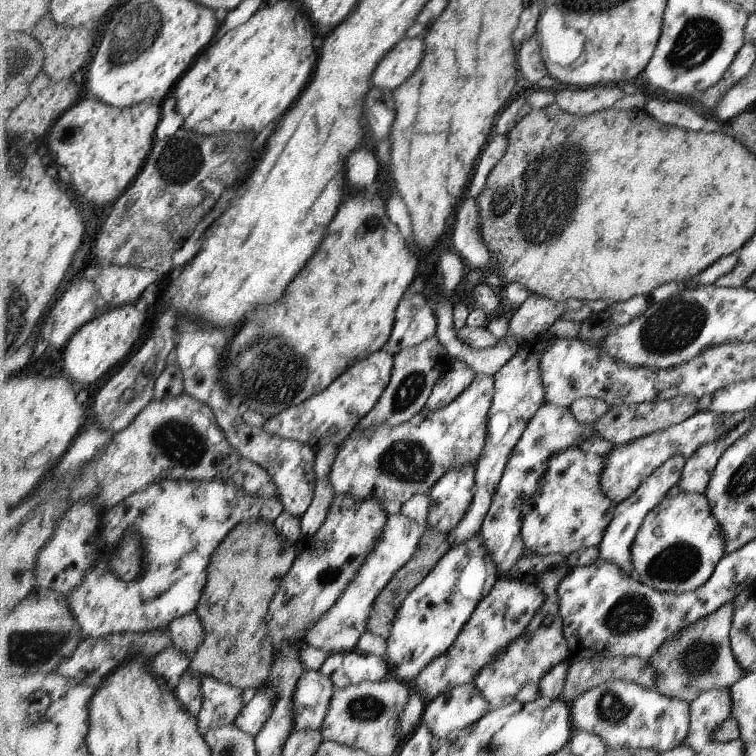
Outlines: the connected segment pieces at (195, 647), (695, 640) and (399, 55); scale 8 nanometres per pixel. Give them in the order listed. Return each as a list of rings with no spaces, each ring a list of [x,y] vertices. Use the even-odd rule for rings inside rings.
[[[197,611],[174,621],[168,630],[172,633],[177,650],[192,660],[207,639],[206,629]]]
[[[733,602],[723,604],[715,613],[694,625],[679,631],[650,658],[651,667],[657,672],[657,688],[663,695],[684,699],[691,703],[702,692],[713,688],[729,689],[744,672],[731,650],[731,626],[735,606]]]
[[[406,36],[404,42],[400,42],[400,46],[396,46],[396,50],[388,54],[388,58],[384,58],[380,70],[372,74],[372,82],[380,90],[398,88],[416,70],[416,66],[422,60],[422,54],[424,54],[424,42],[420,38]]]

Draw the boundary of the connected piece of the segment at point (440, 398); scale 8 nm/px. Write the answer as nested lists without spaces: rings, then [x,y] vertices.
[[[456,361],[455,365],[452,366],[452,370],[442,376],[436,384],[430,400],[427,401],[427,411],[434,412],[446,408],[452,401],[455,401],[456,398],[468,390],[476,375],[466,363]]]

